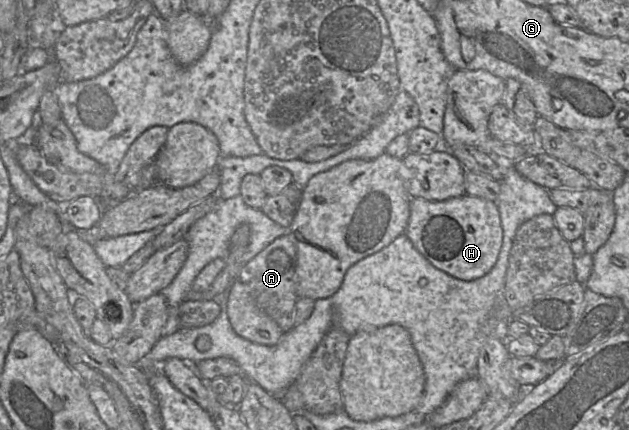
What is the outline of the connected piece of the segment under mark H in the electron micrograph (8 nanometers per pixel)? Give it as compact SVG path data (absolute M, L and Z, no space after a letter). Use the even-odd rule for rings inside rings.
M468 194L445 201L412 198L405 234L433 267L462 281L486 275L496 264L503 242L496 203Z

